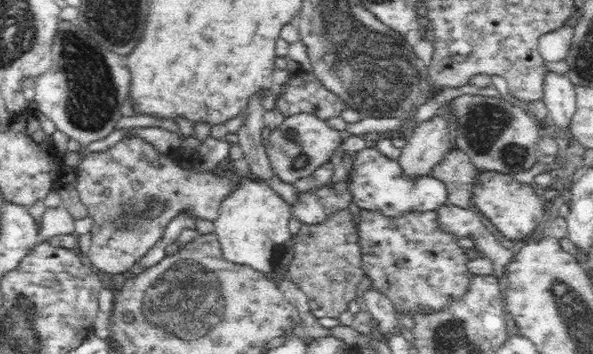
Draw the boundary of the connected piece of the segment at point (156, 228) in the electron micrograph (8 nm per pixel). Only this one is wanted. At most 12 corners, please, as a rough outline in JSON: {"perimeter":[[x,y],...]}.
{"perimeter":[[139,137],[73,183],[90,262],[130,270],[181,212],[215,221],[235,172],[187,172]]}

